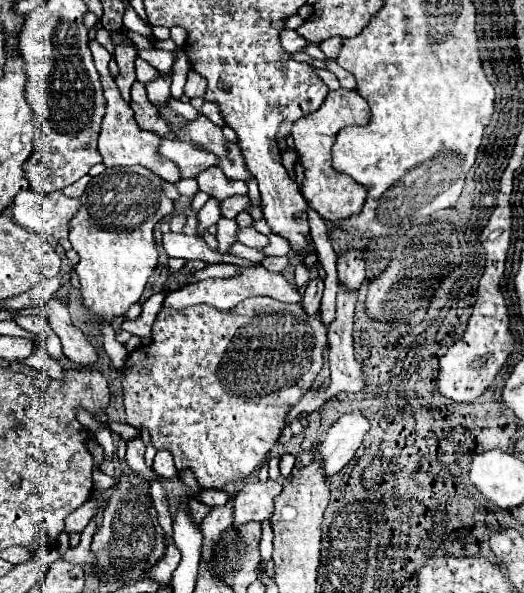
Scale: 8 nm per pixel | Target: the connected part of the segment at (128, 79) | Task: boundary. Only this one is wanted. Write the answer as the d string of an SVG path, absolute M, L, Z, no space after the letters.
M117 45L115 61L119 65L119 77L115 81L125 99L129 99L129 91L135 81L135 59L137 57L139 57L139 51L135 45Z

